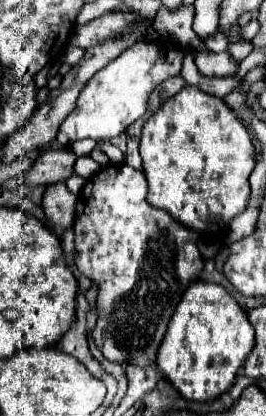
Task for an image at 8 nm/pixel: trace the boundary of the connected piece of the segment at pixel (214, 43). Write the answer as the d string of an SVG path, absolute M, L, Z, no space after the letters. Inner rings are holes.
M219 29L214 34L214 36L208 38L207 40L201 41L205 46L207 46L210 51L213 51L215 53L227 51L228 48L228 34L221 32Z

